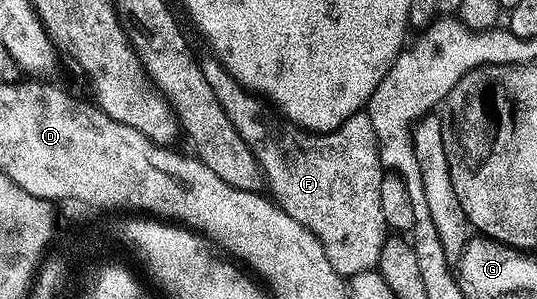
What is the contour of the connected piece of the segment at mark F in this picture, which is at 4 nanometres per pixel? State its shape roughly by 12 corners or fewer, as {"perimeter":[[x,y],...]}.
{"perimeter":[[199,65],[270,197],[344,278],[378,269],[385,169],[366,111],[310,132]]}

